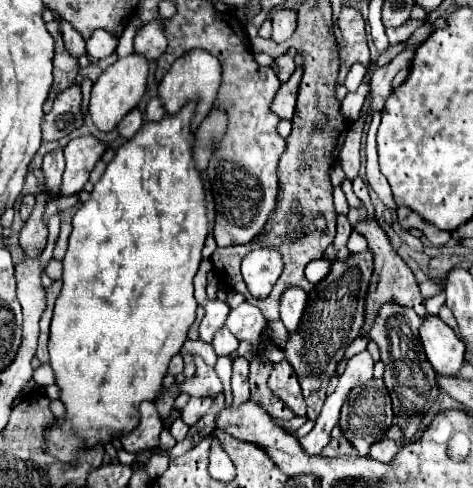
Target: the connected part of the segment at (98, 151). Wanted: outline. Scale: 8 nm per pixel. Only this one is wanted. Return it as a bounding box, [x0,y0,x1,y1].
[61,136,105,196]

